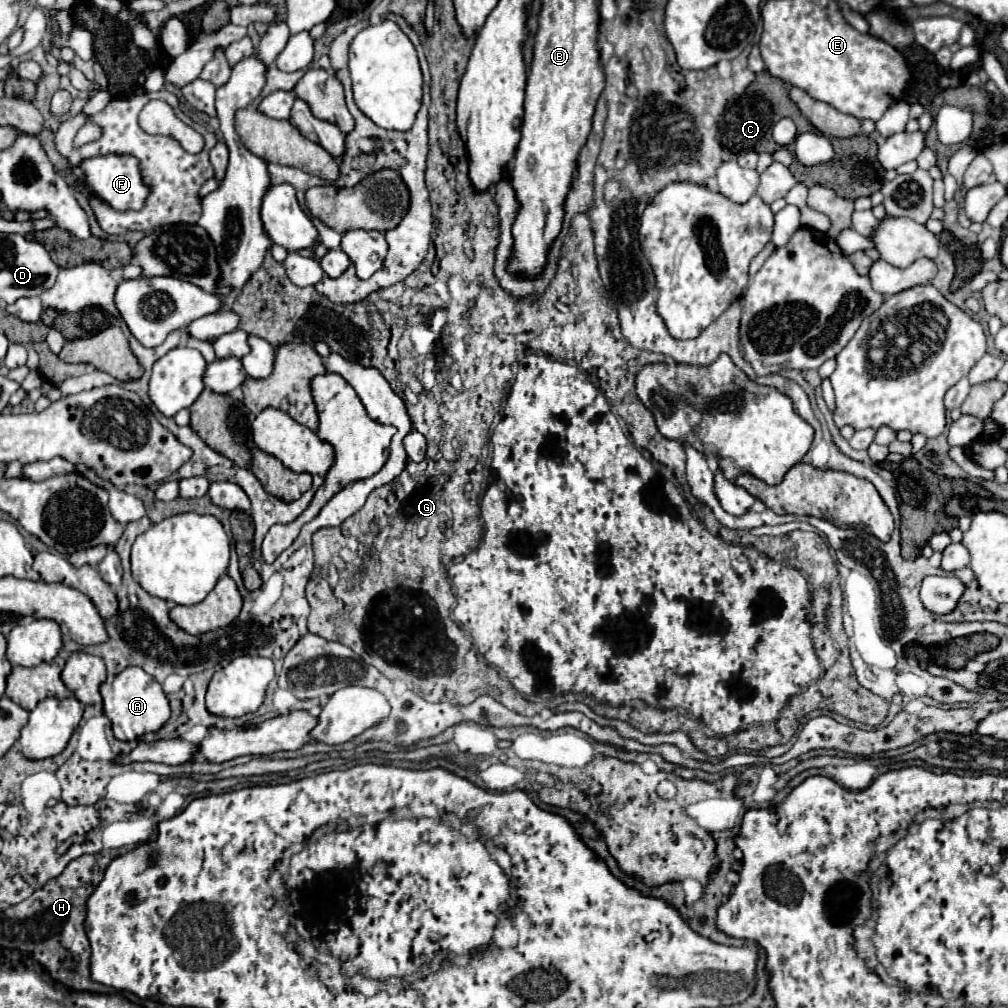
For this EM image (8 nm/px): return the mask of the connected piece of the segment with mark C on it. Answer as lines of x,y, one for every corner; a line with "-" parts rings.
768,71
758,73
756,81
752,85
748,85
746,91
726,107
726,113
720,121
720,141
722,141
724,149
734,155
748,153
748,151
774,153
776,149
780,149
780,145
772,139
772,125
776,121
780,121
782,117
790,117
796,123
798,133
816,131
810,125
810,121
800,113
800,109
790,101
790,97
788,97
790,87
792,87
790,83
784,83
782,79
772,77

